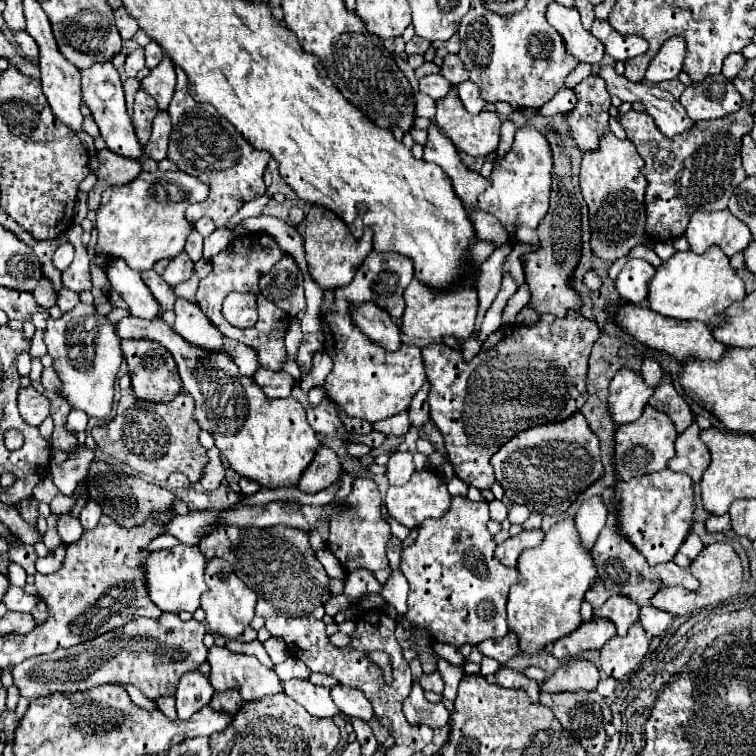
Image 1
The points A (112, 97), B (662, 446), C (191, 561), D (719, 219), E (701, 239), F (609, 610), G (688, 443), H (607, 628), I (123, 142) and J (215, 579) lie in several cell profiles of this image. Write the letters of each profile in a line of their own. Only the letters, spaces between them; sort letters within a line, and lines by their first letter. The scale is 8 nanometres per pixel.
A I
B
C
D E
F
G
H
J

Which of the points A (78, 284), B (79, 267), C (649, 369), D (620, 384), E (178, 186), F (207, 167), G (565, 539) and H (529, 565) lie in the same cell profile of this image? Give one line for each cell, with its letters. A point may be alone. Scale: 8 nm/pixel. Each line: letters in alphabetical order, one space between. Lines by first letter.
A B
C
D
E
F
G H

